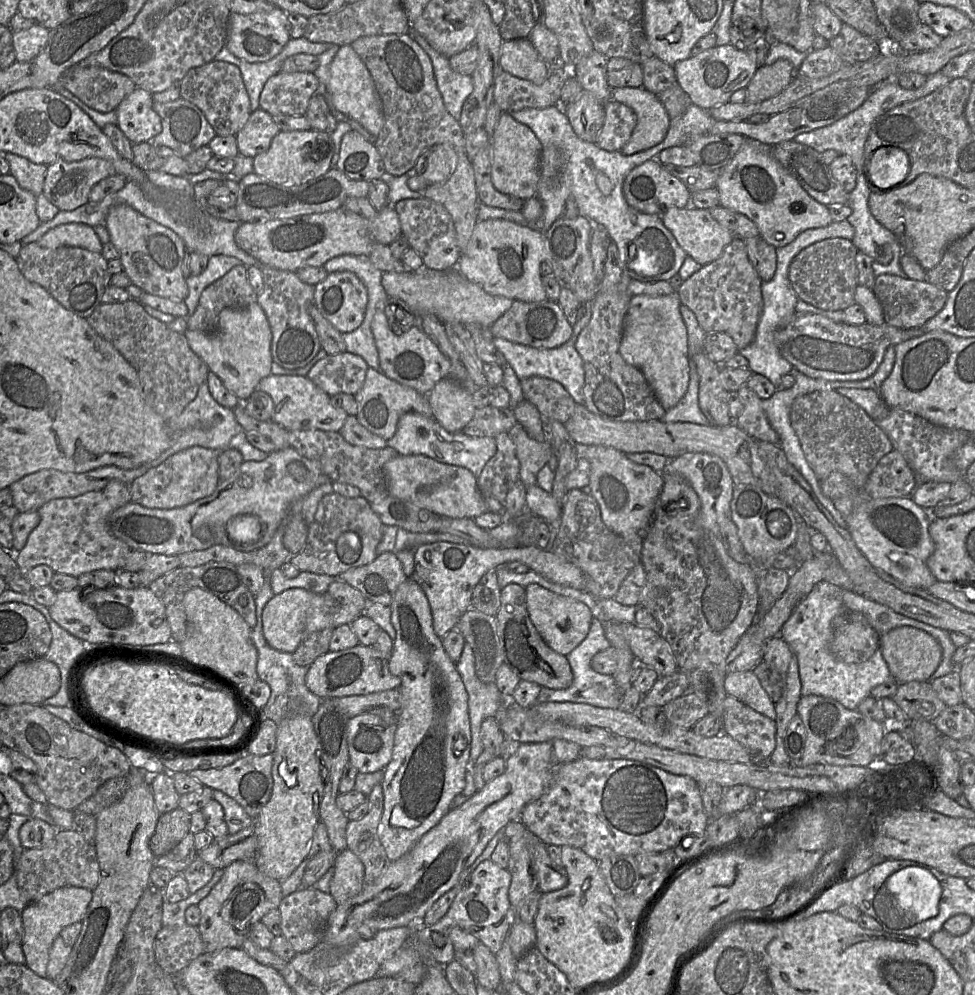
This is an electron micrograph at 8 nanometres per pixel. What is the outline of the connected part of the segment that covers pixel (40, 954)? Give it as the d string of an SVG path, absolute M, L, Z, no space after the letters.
M73 886L58 888L22 910L24 937L21 942L25 965L40 977L46 977L51 946L65 927L82 921L92 900L93 891Z

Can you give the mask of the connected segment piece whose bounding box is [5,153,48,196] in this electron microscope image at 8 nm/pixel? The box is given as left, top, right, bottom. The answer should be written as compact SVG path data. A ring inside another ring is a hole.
M6 153L5 158L9 163L9 174L16 178L21 188L35 196L42 194L47 165L33 163L12 153Z

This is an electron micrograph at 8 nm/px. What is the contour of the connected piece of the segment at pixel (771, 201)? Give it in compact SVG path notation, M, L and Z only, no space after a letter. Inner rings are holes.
M746 138L734 158L719 172L716 189L719 192L720 205L747 216L757 226L760 236L775 248L790 244L808 229L826 227L833 222L828 206L817 202L801 187L799 182L773 157L771 145L751 138Z

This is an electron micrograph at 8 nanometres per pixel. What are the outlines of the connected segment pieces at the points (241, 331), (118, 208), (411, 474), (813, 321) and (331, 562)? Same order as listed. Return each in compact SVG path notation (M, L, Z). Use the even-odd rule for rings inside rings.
M257 302L245 308L223 309L218 316L216 329L211 332L187 330L184 335L191 350L241 401L248 399L260 380L271 374L272 332L266 314Z
M127 204L113 206L106 217L110 242L119 251L123 271L131 283L149 294L183 301L188 286L182 274L186 253L183 240L170 228L142 215Z
M399 454L384 464L383 474L390 496L438 516L475 519L490 511L478 488L477 477L467 468L440 463L425 455Z
M796 312L796 317L790 324L775 332L774 341L782 357L795 369L810 378L827 381L858 381L865 380L876 372L890 346L895 346L923 333L921 328L901 329L886 323L880 326L868 323L855 326L834 322L820 314L797 315Z
M332 492L323 496L317 506L313 522L309 525L304 549L292 555L289 561L300 571L338 577L349 569L375 560L383 526L365 498L348 498Z

